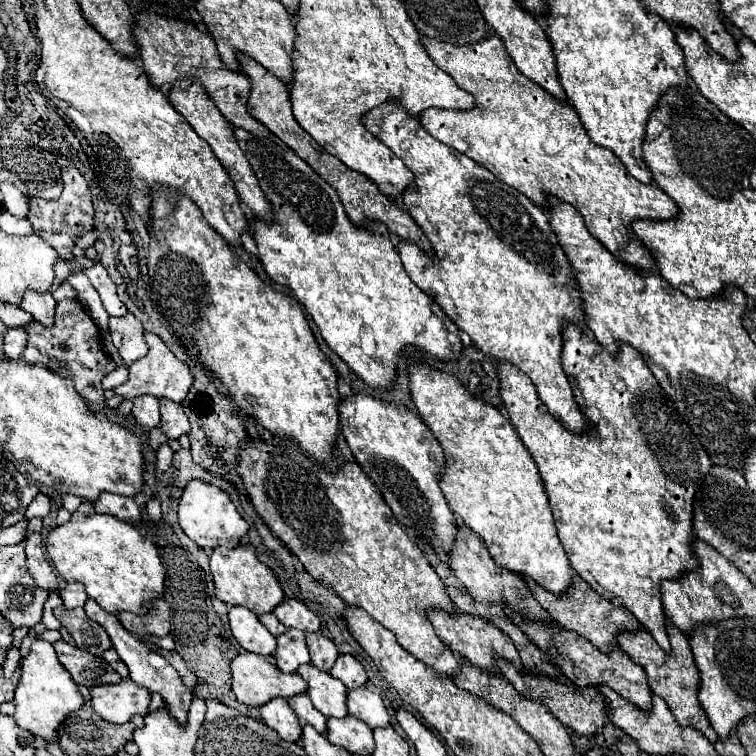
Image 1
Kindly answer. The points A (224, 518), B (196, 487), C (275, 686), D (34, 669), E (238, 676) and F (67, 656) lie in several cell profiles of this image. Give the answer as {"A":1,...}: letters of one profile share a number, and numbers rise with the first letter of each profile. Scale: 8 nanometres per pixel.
{"A":1,"B":1,"C":2,"D":3,"E":2,"F":4}

